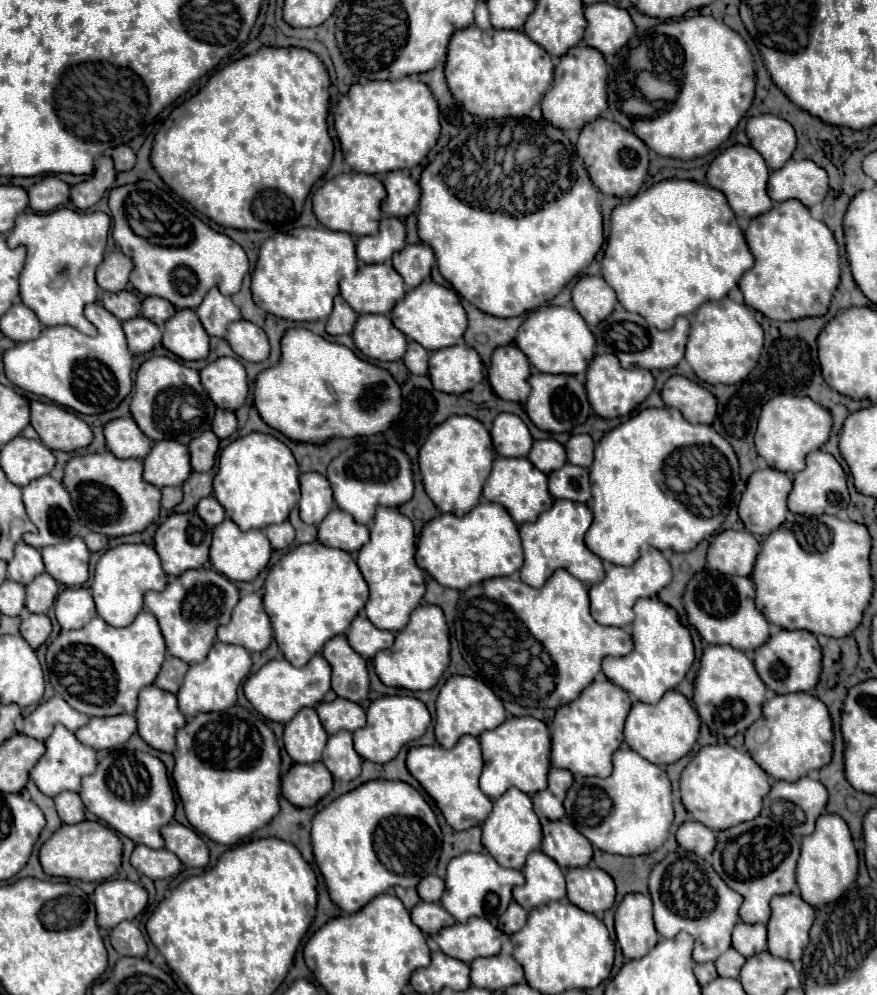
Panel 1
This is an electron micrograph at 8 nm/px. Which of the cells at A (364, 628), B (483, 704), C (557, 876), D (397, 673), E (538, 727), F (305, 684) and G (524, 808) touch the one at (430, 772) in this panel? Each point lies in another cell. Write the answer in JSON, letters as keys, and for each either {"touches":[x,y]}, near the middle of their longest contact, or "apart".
{"A":"apart","B":{"touches":[457,741]},"C":"apart","D":"apart","E":{"touches":[481,771]},"F":"apart","G":{"touches":[489,813]}}

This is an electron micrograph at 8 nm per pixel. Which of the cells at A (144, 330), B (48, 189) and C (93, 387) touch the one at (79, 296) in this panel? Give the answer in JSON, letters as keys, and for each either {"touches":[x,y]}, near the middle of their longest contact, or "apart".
{"A":"apart","B":{"touches":[47,211]},"C":{"touches":[75,327]}}

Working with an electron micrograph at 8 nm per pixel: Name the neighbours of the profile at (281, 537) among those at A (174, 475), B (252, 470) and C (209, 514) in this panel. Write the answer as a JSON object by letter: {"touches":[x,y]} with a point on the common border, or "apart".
{"A":"apart","B":{"touches":[276,523]},"C":"apart"}

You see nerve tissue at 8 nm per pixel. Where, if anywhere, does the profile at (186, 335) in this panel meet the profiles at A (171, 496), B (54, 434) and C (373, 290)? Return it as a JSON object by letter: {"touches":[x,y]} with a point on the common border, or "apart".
{"A":"apart","B":"apart","C":"apart"}

